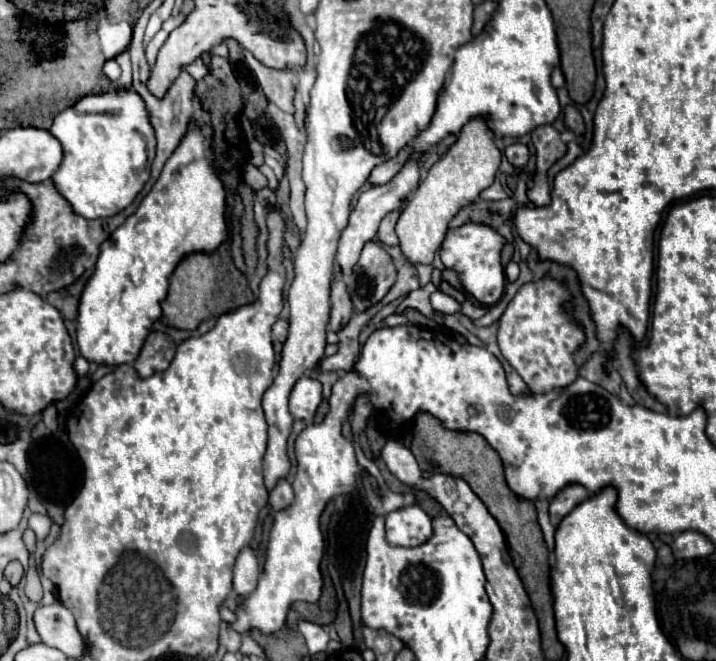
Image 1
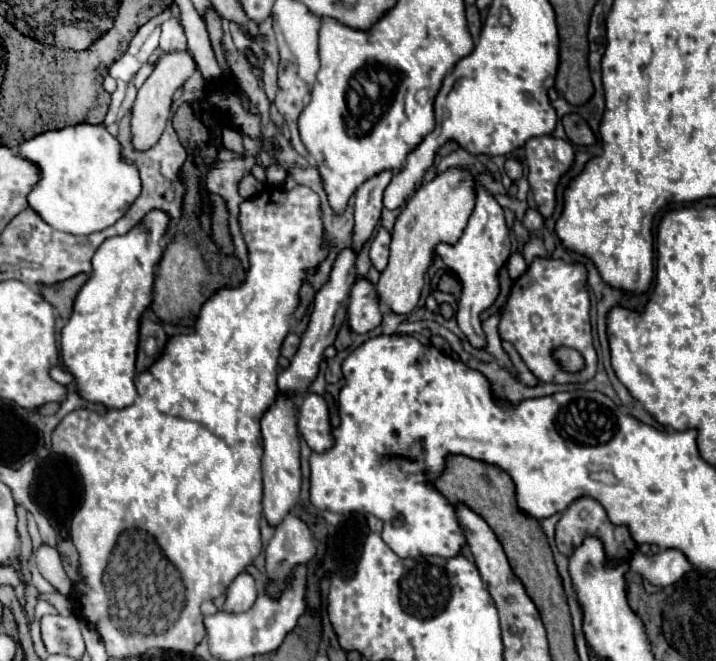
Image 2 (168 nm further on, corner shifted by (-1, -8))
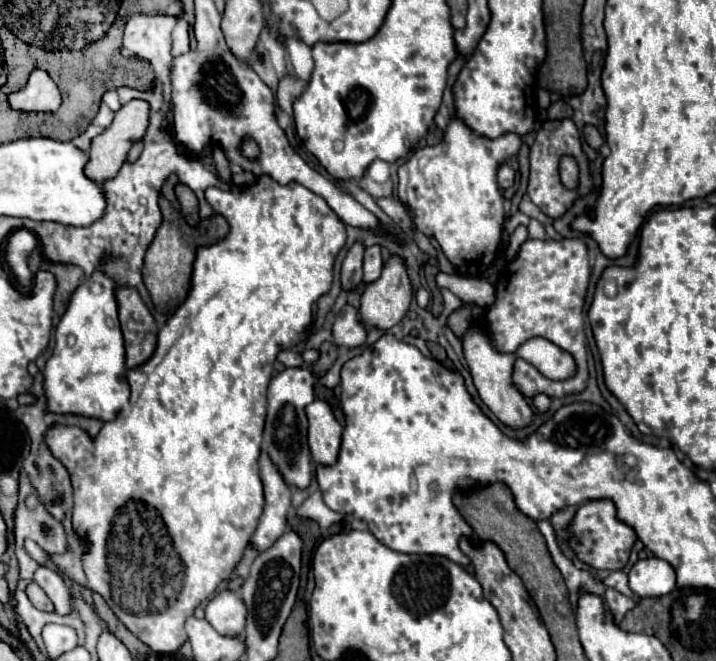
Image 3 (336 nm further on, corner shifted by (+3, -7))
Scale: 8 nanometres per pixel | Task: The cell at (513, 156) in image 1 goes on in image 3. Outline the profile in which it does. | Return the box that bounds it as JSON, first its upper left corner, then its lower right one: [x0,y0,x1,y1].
[498,165,516,189]

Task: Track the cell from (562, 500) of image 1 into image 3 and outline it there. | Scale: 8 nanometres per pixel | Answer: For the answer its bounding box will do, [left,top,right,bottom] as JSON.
[570,501,636,571]

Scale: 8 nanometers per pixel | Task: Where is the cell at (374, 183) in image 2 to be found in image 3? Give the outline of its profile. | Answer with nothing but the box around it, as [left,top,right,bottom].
[342,241,364,289]

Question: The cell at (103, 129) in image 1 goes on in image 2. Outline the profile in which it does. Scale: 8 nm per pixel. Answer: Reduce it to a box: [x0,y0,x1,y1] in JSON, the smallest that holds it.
[16,124,140,236]

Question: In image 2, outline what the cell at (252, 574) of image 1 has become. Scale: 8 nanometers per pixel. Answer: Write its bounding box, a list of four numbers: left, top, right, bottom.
[224,572,258,614]

